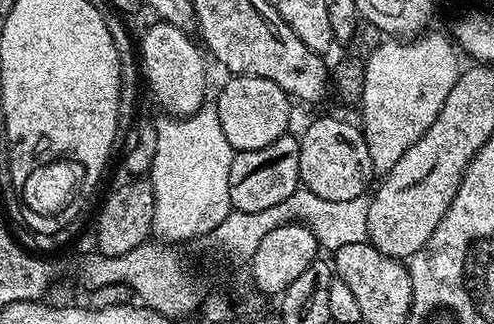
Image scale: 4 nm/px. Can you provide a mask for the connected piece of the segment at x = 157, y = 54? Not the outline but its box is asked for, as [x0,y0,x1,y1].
[139,21,207,117]

